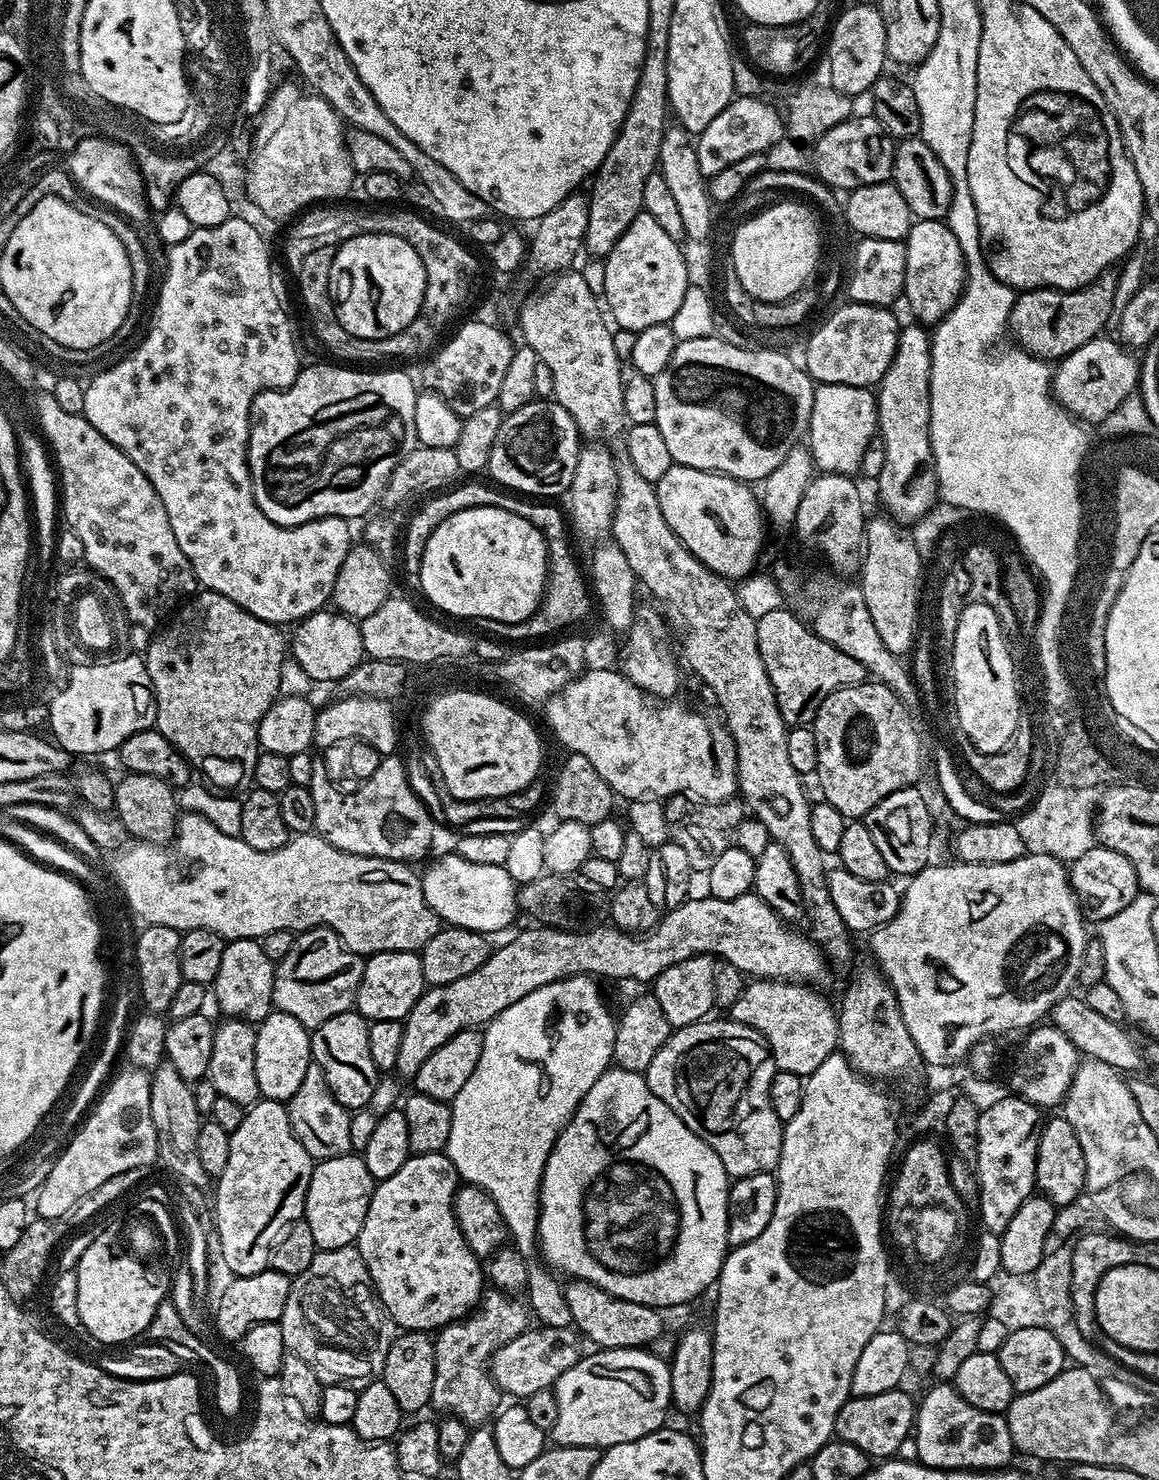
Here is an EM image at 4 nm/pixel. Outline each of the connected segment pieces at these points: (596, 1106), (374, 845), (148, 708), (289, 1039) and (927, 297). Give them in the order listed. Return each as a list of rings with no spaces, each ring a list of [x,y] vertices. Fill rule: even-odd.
[[[609,1066],[594,1086],[586,1090],[586,1098],[576,1107],[576,1112],[570,1122],[560,1132],[560,1137],[554,1142],[550,1150],[550,1158],[544,1167],[542,1182],[540,1183],[540,1217],[538,1218],[538,1252],[545,1265],[553,1273],[565,1272],[565,1277],[573,1280],[585,1280],[610,1295],[622,1298],[626,1302],[638,1302],[651,1308],[668,1310],[672,1300],[682,1304],[685,1300],[692,1300],[704,1291],[711,1289],[720,1279],[720,1271],[724,1265],[724,1258],[730,1251],[728,1242],[728,1190],[730,1177],[724,1173],[724,1167],[718,1154],[674,1114],[674,1110],[664,1107],[662,1098],[658,1098],[648,1086],[647,1079],[639,1072],[622,1070]]]
[[[385,755],[378,770],[374,770],[371,778],[364,781],[363,786],[356,792],[345,794],[337,790],[332,784],[332,779],[326,774],[323,763],[320,762],[314,766],[314,778],[310,778],[307,787],[312,789],[314,798],[315,831],[322,838],[326,838],[330,846],[338,846],[338,850],[346,850],[350,854],[405,862],[417,862],[416,860],[427,854],[428,847],[432,844],[432,816],[424,809],[423,802],[416,797],[416,788],[408,780],[405,761],[399,755]]]
[[[124,660],[123,663],[109,664],[108,667],[80,668],[72,677],[71,688],[63,695],[57,693],[48,706],[50,720],[46,723],[52,728],[54,737],[68,746],[68,753],[73,757],[98,752],[115,753],[138,730],[146,730],[156,723],[156,699],[152,693],[150,674],[146,666],[140,667],[136,660]]]
[[[272,1011],[256,1028],[256,1045],[254,1046],[254,1074],[258,1074],[258,1090],[265,1100],[287,1102],[298,1090],[312,1059],[312,1037],[309,1029],[290,1018],[285,1012]]]
[[[916,220],[908,232],[907,240],[903,241],[906,250],[906,282],[904,283],[903,299],[908,300],[908,308],[915,319],[925,326],[939,324],[941,318],[947,314],[964,291],[966,279],[966,257],[960,239],[950,230],[944,220]]]

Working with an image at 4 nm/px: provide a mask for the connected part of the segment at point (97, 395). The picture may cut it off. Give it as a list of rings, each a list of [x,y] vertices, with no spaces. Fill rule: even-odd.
[[[230,218],[222,222],[222,226],[210,226],[209,228],[193,228],[190,238],[186,242],[178,242],[167,249],[168,269],[164,272],[164,281],[160,284],[160,301],[156,304],[156,321],[148,332],[148,337],[136,348],[133,356],[117,362],[113,368],[100,372],[92,381],[87,381],[84,390],[83,415],[154,486],[158,498],[162,498],[162,506],[166,506],[166,514],[170,514],[170,527],[174,529],[174,538],[178,538],[178,546],[182,546],[182,554],[186,554],[190,567],[196,575],[197,585],[201,589],[217,592],[230,602],[242,606],[254,618],[262,618],[266,622],[277,626],[295,625],[305,620],[310,614],[321,611],[331,601],[334,590],[334,578],[338,578],[338,569],[342,567],[342,558],[351,550],[354,537],[350,529],[349,521],[337,516],[324,516],[321,520],[311,520],[305,524],[299,524],[293,528],[287,528],[281,524],[275,524],[258,506],[252,489],[252,475],[248,469],[248,426],[252,415],[252,403],[260,392],[275,390],[277,388],[289,388],[296,380],[302,367],[300,352],[296,349],[296,336],[292,333],[292,324],[288,321],[288,312],[276,293],[276,284],[272,281],[272,260],[268,257],[268,244],[264,236],[248,220],[236,220]]]

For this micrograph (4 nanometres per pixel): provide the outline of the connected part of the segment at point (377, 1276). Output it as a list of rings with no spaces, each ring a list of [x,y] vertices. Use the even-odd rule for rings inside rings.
[[[431,1152],[430,1154],[413,1154],[409,1156],[408,1161],[402,1166],[402,1170],[398,1170],[398,1174],[390,1174],[390,1178],[379,1181],[376,1188],[372,1191],[370,1210],[366,1210],[366,1222],[362,1222],[362,1230],[355,1242],[355,1247],[359,1248],[362,1254],[362,1262],[366,1262],[368,1279],[376,1293],[376,1297],[380,1299],[380,1303],[383,1304],[385,1310],[390,1314],[390,1318],[396,1324],[397,1329],[409,1332],[435,1333],[437,1330],[445,1328],[448,1324],[461,1320],[463,1316],[473,1311],[479,1305],[480,1297],[486,1291],[486,1272],[482,1267],[481,1257],[475,1256],[470,1250],[470,1246],[466,1246],[466,1242],[458,1230],[458,1222],[452,1209],[457,1187],[456,1167],[450,1162],[448,1155],[444,1152]]]

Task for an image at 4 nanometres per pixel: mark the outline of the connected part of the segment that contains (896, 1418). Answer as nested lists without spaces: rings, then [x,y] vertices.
[[[904,1390],[887,1392],[886,1394],[870,1394],[869,1396],[852,1396],[843,1406],[836,1419],[835,1439],[843,1440],[850,1446],[856,1446],[858,1450],[865,1452],[869,1458],[892,1458],[904,1444],[904,1439],[909,1439],[914,1428],[916,1418],[916,1404],[914,1400],[904,1393]]]

